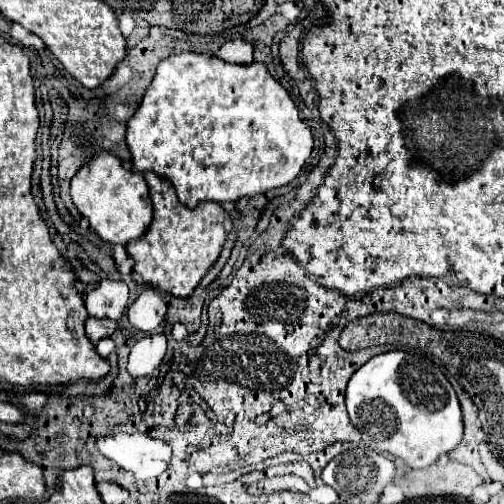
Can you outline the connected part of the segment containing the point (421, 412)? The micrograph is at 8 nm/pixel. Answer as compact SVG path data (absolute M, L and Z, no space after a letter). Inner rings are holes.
M388 351L364 363L348 381L346 407L362 441L376 451L402 459L420 469L462 441L462 411L442 369L424 355Z

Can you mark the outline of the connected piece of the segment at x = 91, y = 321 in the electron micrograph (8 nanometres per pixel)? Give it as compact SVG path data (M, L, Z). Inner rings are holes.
M88 317L86 319L86 335L90 337L92 343L98 343L104 337L110 337L118 329L118 323L112 319L96 319Z

